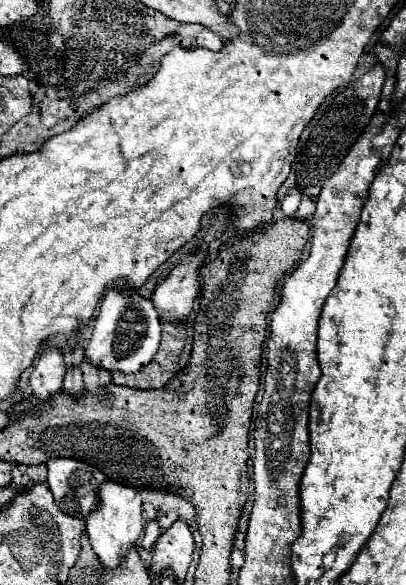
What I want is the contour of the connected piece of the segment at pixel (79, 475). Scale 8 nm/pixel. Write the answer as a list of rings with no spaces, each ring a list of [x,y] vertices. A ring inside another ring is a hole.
[[[54,458],[46,468],[48,486],[64,514],[86,520],[100,506],[98,488],[106,482],[106,476],[96,466],[74,458]]]

